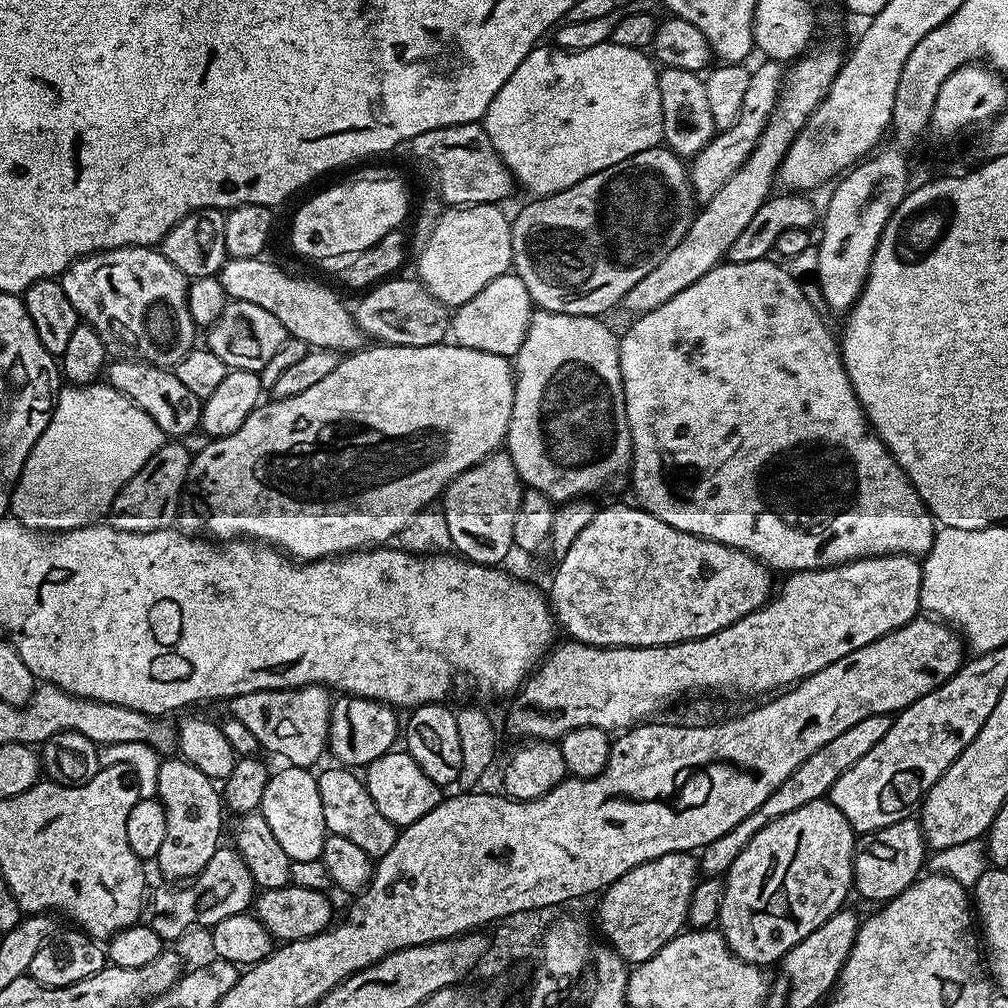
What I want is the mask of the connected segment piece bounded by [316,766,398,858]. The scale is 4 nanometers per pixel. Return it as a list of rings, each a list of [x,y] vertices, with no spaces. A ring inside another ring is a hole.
[[[335,767],[316,776],[318,794],[322,794],[322,814],[326,818],[329,833],[362,846],[362,850],[366,850],[366,854],[373,858],[390,854],[398,835],[397,825],[391,824],[378,810],[378,806],[374,806],[374,798],[370,798],[363,779],[359,775],[355,776],[351,767]]]

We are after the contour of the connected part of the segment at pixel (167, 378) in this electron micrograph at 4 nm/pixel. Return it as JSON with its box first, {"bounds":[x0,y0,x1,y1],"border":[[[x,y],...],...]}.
{"bounds":[106,359,201,438],"border":[[[113,359],[106,368],[106,382],[114,390],[118,390],[130,402],[134,402],[156,425],[164,431],[168,438],[188,438],[200,427],[201,397],[195,396],[182,382],[178,382],[175,371],[146,364],[142,360]]]}

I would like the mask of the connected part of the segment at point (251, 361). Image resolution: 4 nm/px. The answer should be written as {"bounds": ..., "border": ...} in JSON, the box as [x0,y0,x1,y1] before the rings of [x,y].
{"bounds":[206,300,286,372],"border":[[[233,300],[222,310],[218,322],[214,322],[207,329],[206,347],[230,370],[246,370],[247,372],[260,372],[274,354],[278,354],[284,345],[286,333],[282,322],[270,314],[270,310],[262,310],[262,306],[254,306],[254,302]]]}

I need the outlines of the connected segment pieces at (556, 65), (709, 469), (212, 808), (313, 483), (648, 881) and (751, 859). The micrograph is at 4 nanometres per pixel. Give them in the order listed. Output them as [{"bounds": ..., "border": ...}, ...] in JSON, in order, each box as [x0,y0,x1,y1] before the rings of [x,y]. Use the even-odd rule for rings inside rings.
[{"bounds":[482,42,664,198],"border":[[[611,42],[590,46],[590,50],[578,50],[577,52],[568,52],[565,48],[555,46],[544,47],[537,46],[530,54],[526,54],[526,58],[520,63],[518,70],[514,70],[514,74],[510,74],[510,78],[504,83],[502,90],[498,90],[498,94],[494,94],[482,121],[494,150],[501,156],[502,162],[515,177],[515,183],[520,188],[524,187],[526,191],[532,192],[528,194],[536,198],[558,194],[562,190],[574,186],[574,182],[582,182],[582,178],[590,178],[590,174],[598,174],[598,170],[606,170],[618,162],[628,160],[642,150],[661,147],[664,139],[664,127],[662,126],[662,94],[658,90],[660,77],[657,65],[650,59],[647,51],[630,46],[618,46]]]},{"bounds":[619,258,938,574],"border":[[[772,258],[755,260],[754,262],[738,262],[737,264],[721,262],[715,268],[711,268],[702,278],[698,278],[698,282],[686,286],[686,290],[674,294],[674,298],[662,302],[662,306],[658,306],[649,312],[639,313],[633,319],[636,321],[625,330],[624,336],[622,332],[619,337],[620,373],[622,374],[624,401],[626,402],[626,418],[628,419],[630,438],[632,439],[630,488],[636,491],[635,503],[639,507],[645,508],[650,514],[654,514],[654,518],[662,518],[662,522],[666,522],[666,526],[674,526],[674,530],[682,530],[686,534],[694,534],[707,540],[722,542],[726,546],[737,548],[743,552],[749,552],[756,560],[761,560],[762,563],[768,565],[769,569],[775,570],[777,573],[780,571],[780,574],[805,572],[815,568],[833,568],[839,564],[845,564],[851,560],[861,560],[867,556],[914,556],[917,558],[927,556],[938,531],[938,525],[933,520],[932,513],[929,512],[920,495],[914,490],[914,486],[909,482],[906,473],[900,469],[898,462],[890,455],[888,447],[872,431],[872,425],[868,423],[868,417],[864,415],[862,406],[852,389],[850,378],[844,369],[844,360],[840,356],[840,345],[837,337],[834,332],[832,336],[831,330],[824,325],[824,320],[820,317],[822,315],[821,309],[814,307],[806,298],[806,294],[802,294],[802,286],[792,277],[791,271],[785,265],[783,268],[782,265],[775,264],[775,262],[780,263]]]},{"bounds":[155,758,226,882],"border":[[[183,758],[161,759],[158,770],[158,799],[164,807],[166,830],[155,858],[156,866],[170,882],[198,876],[221,845],[222,826],[226,812],[217,781],[211,780],[198,766]]]},{"bounds":[187,342,514,562],"border":[[[445,342],[434,346],[402,346],[401,344],[377,343],[376,348],[365,346],[351,354],[345,355],[340,364],[322,382],[310,386],[310,390],[302,390],[302,394],[294,394],[294,398],[282,398],[281,400],[269,399],[261,403],[234,430],[229,436],[218,436],[207,441],[208,445],[199,453],[193,455],[192,465],[188,471],[187,495],[193,496],[202,507],[208,508],[208,517],[204,520],[204,528],[209,537],[220,542],[227,542],[237,538],[251,538],[257,542],[267,542],[280,549],[289,557],[300,562],[332,558],[337,554],[347,553],[349,550],[360,550],[365,546],[380,546],[385,543],[388,528],[393,524],[399,530],[407,524],[412,516],[416,515],[421,505],[428,506],[432,500],[441,495],[449,482],[458,474],[462,474],[467,468],[473,468],[478,462],[482,462],[487,456],[493,455],[496,448],[505,443],[510,426],[510,414],[514,406],[514,368],[509,357],[498,354],[486,354],[482,350],[470,350],[463,348],[455,342]],[[284,476],[292,485],[288,492],[292,496],[284,496]],[[300,504],[353,504],[352,513],[348,520],[354,527],[360,528],[364,523],[376,523],[378,527],[373,532],[359,532],[352,528],[349,532],[331,532],[328,528],[300,528]]]},{"bounds":[598,852,698,966],"border":[[[692,852],[662,854],[650,862],[634,866],[634,870],[622,874],[622,878],[605,888],[599,897],[598,928],[603,939],[629,965],[635,966],[654,958],[668,940],[685,931],[691,896],[697,883],[698,860]]]},{"bounds":[718,798,857,966],"border":[[[827,798],[806,802],[806,806],[798,806],[798,810],[790,810],[790,814],[782,814],[782,818],[778,818],[767,824],[762,830],[758,830],[758,834],[754,834],[754,838],[750,838],[746,850],[742,850],[742,854],[738,854],[738,858],[734,858],[734,862],[723,877],[724,893],[720,904],[718,931],[724,936],[724,941],[730,946],[732,953],[757,966],[772,963],[775,965],[784,959],[784,955],[790,949],[798,946],[798,942],[802,942],[802,938],[806,938],[806,934],[818,930],[818,926],[822,926],[822,922],[826,922],[836,912],[841,911],[845,907],[844,899],[847,898],[848,892],[850,896],[853,891],[852,859],[856,856],[857,843],[857,833],[853,832],[850,822],[846,822],[846,814],[842,814],[842,810],[838,810],[838,806],[834,806],[832,801]]]}]

